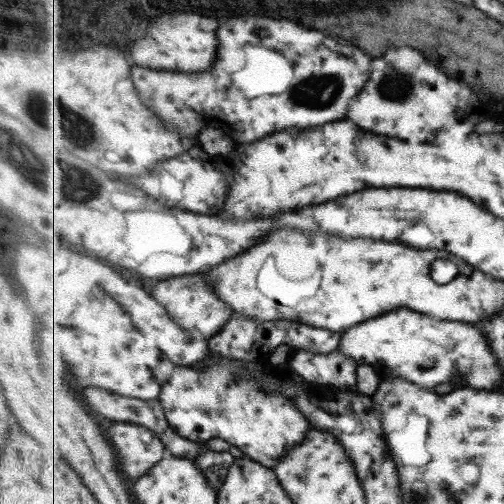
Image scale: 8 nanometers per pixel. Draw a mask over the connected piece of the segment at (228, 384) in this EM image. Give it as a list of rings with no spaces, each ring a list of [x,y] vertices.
[[[225,357],[225,361],[221,361],[221,363],[211,363],[211,366],[205,367],[205,369],[193,368],[193,367],[180,367],[181,370],[175,370],[173,372],[173,378],[169,380],[169,382],[163,385],[163,391],[160,396],[160,402],[164,407],[164,412],[169,421],[169,425],[171,426],[172,430],[178,432],[180,436],[187,438],[193,442],[197,443],[205,443],[209,440],[215,438],[222,438],[230,445],[239,447],[247,456],[251,457],[253,461],[258,461],[261,465],[266,465],[267,468],[276,468],[277,464],[280,464],[291,452],[291,449],[299,446],[307,438],[310,431],[314,430],[313,424],[310,422],[309,418],[305,414],[299,411],[298,404],[295,400],[291,398],[286,398],[286,396],[282,396],[281,393],[277,393],[277,391],[265,391],[263,389],[263,381],[259,379],[259,376],[263,376],[263,372],[270,373],[271,376],[278,377],[279,380],[289,380],[294,381],[295,384],[311,384],[306,382],[306,380],[297,373],[297,371],[292,367],[290,363],[285,363],[283,365],[275,365],[275,363],[271,362],[270,357],[268,362],[264,364],[259,364],[258,360],[255,361],[244,361],[241,359],[235,359],[233,357]]]

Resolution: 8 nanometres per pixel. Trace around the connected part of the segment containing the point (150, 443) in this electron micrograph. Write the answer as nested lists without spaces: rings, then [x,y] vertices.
[[[133,423],[111,426],[111,440],[115,450],[119,450],[125,474],[131,478],[147,475],[157,462],[165,459],[167,452],[165,443],[155,432]]]

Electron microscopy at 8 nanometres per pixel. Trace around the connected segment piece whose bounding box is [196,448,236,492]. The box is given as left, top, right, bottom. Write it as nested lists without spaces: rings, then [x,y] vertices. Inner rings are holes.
[[[203,448],[196,460],[196,464],[207,474],[207,479],[217,492],[221,490],[235,462],[234,456],[229,451],[215,452],[211,448]]]

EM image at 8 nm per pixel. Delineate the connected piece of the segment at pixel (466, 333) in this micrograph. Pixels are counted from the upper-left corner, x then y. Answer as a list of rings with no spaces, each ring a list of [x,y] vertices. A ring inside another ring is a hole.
[[[411,308],[393,310],[377,320],[367,320],[347,330],[347,334],[341,340],[341,351],[355,359],[358,365],[369,364],[377,368],[376,372],[381,380],[387,380],[391,376],[403,376],[427,389],[448,382],[454,388],[473,387],[496,392],[503,384],[503,367],[499,365],[494,348],[491,347],[487,336],[483,335],[481,328],[455,320],[436,319],[422,312],[411,310]]]

